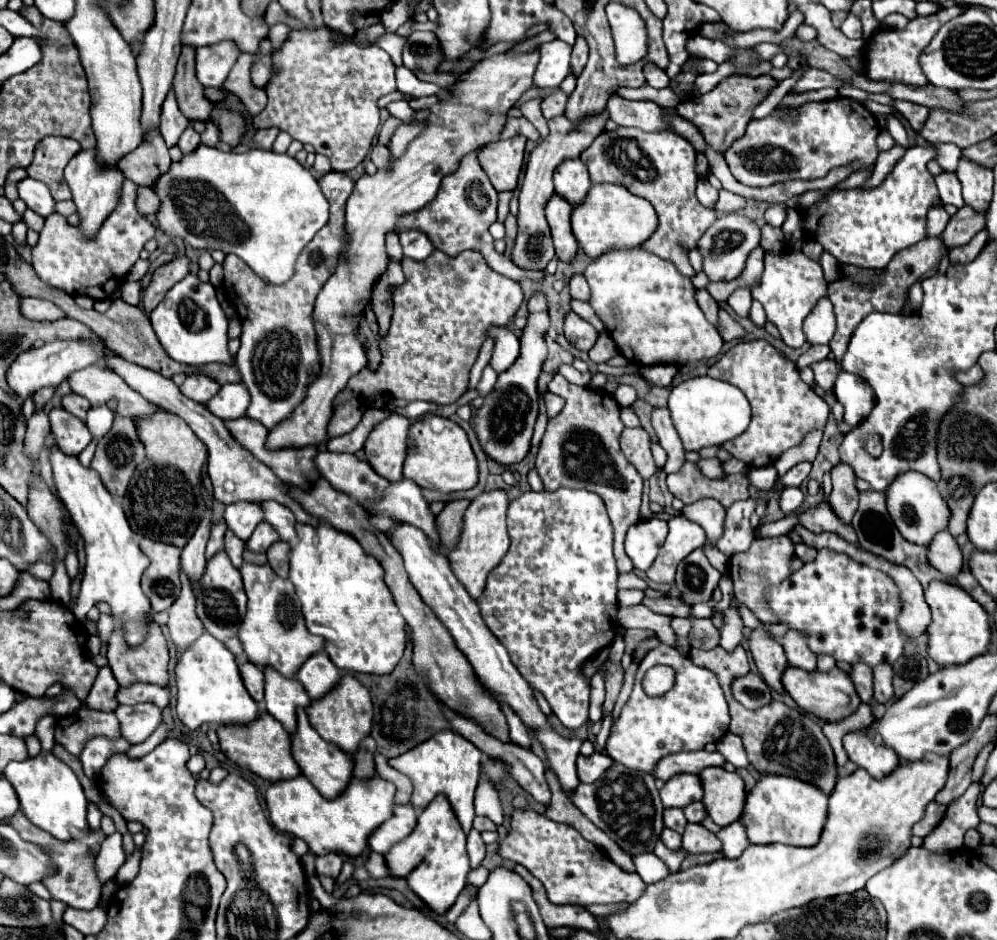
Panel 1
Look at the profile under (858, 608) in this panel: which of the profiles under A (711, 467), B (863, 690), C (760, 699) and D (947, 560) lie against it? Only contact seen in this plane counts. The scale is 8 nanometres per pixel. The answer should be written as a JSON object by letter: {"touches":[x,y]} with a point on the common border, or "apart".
{"A":"apart","B":{"touches":[862,662]},"C":"apart","D":"apart"}

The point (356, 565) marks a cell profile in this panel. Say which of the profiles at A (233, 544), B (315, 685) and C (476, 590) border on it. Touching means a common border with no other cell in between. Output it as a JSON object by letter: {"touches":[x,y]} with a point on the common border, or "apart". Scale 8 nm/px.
{"A":"apart","B":{"touches":[332,661]},"C":"apart"}

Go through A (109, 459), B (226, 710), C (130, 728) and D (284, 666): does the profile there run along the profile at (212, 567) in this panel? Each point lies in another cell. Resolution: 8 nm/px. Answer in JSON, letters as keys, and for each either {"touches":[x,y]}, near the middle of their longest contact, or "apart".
{"A":"apart","B":{"touches":[223,644]},"C":"apart","D":{"touches":[244,614]}}

